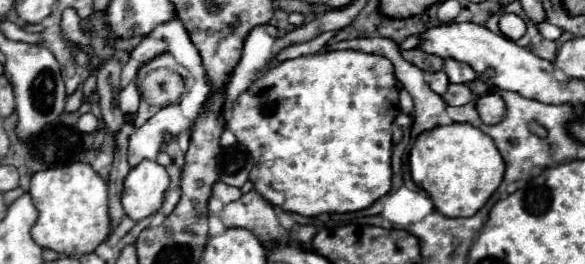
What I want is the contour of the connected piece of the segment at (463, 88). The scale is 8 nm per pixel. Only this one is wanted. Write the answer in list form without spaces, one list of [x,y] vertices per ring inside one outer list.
[[[450,85],[446,95],[444,95],[446,105],[466,105],[472,99],[474,99],[474,95],[472,95],[468,85]]]

